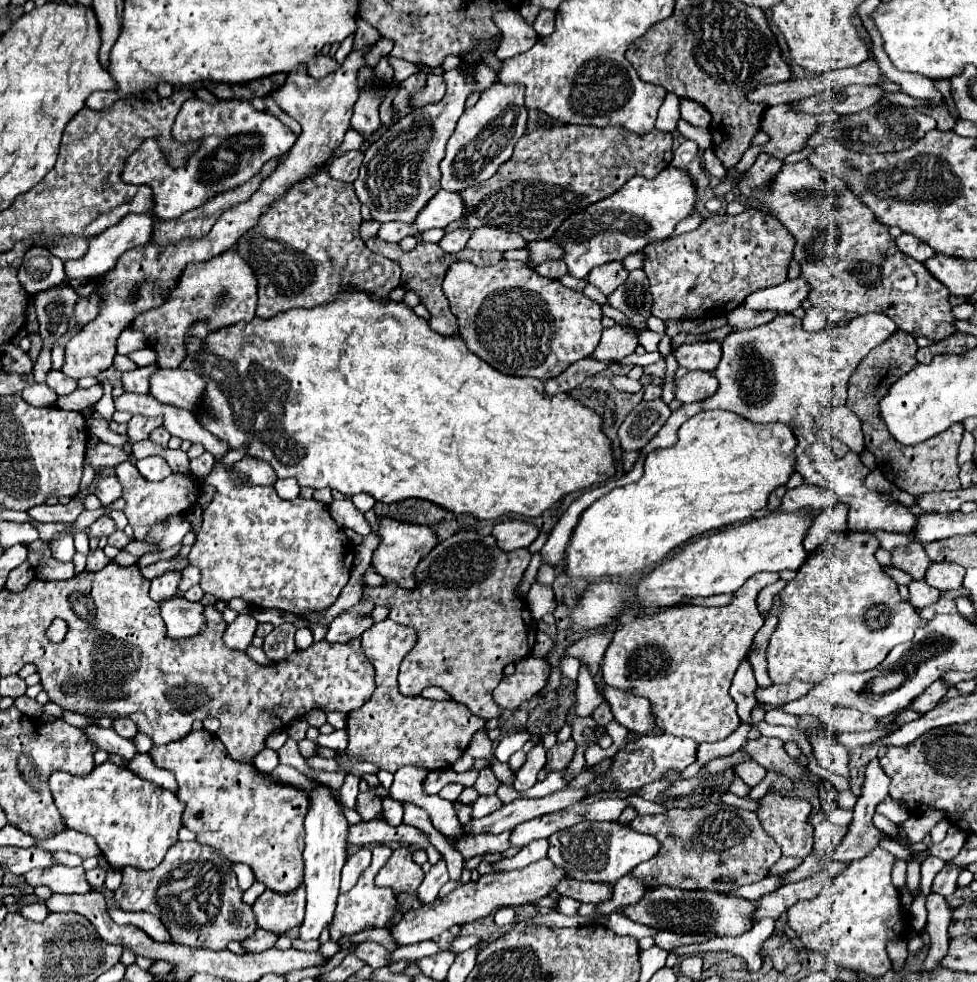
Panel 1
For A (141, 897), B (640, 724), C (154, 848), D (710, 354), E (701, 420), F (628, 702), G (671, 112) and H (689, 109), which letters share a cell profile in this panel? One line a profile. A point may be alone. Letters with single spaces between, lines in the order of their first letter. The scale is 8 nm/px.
A
B F
C
D
E
G
H

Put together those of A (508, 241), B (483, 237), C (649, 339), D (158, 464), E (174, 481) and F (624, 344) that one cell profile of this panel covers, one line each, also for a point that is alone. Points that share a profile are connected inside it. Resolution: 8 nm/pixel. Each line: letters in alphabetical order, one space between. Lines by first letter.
A B
C
D
E
F

